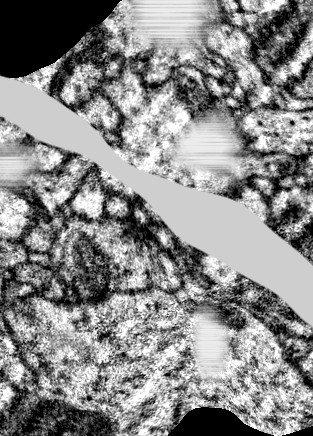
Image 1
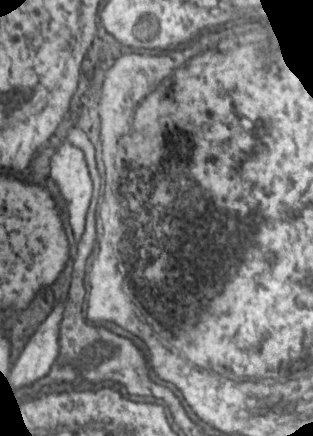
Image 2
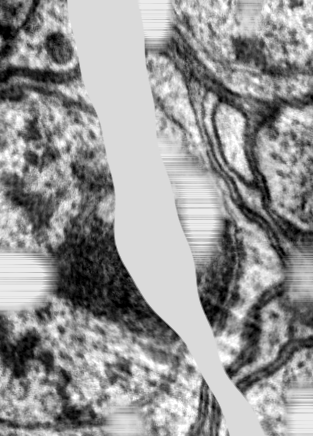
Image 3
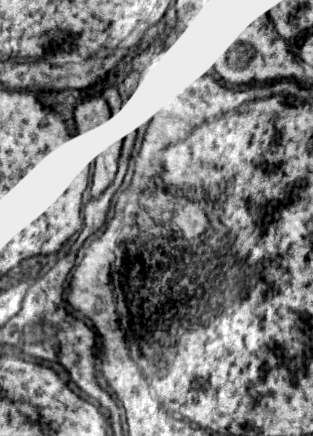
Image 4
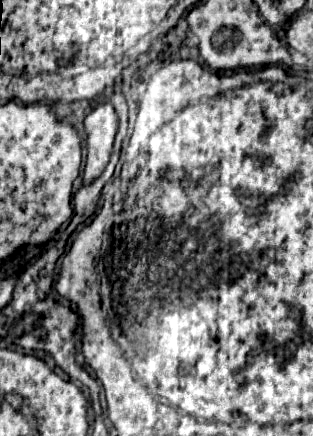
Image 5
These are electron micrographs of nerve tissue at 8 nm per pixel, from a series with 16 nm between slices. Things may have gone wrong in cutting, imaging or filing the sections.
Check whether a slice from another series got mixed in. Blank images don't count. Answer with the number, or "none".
1

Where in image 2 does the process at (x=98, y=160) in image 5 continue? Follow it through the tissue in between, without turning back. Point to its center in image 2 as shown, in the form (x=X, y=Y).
(x=69, y=171)

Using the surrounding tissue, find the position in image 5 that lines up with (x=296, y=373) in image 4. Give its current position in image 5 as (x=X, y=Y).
(x=284, y=359)

